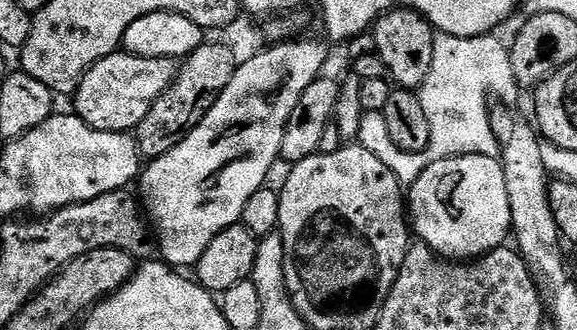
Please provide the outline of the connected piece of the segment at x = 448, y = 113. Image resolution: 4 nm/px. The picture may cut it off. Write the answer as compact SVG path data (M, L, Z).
M436 33L434 40L433 63L418 98L428 115L430 138L424 152L403 152L393 146L389 130L385 130L382 115L366 113L361 118L358 143L365 150L377 154L389 170L393 170L399 183L410 186L431 164L448 160L455 156L485 156L497 158L501 149L496 135L492 132L491 104L487 102L488 92L493 93L508 106L518 105L521 89L513 74L511 53L496 35L457 38L455 35Z

